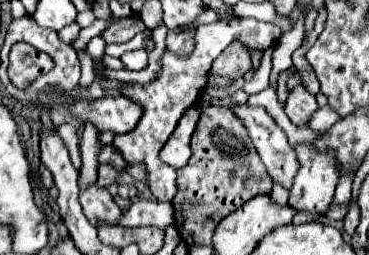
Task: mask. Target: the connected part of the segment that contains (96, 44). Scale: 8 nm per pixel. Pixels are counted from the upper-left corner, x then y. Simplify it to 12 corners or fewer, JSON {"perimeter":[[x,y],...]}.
{"perimeter":[[93,37],[87,47],[93,63],[95,77],[103,77],[105,69],[105,39]]}

